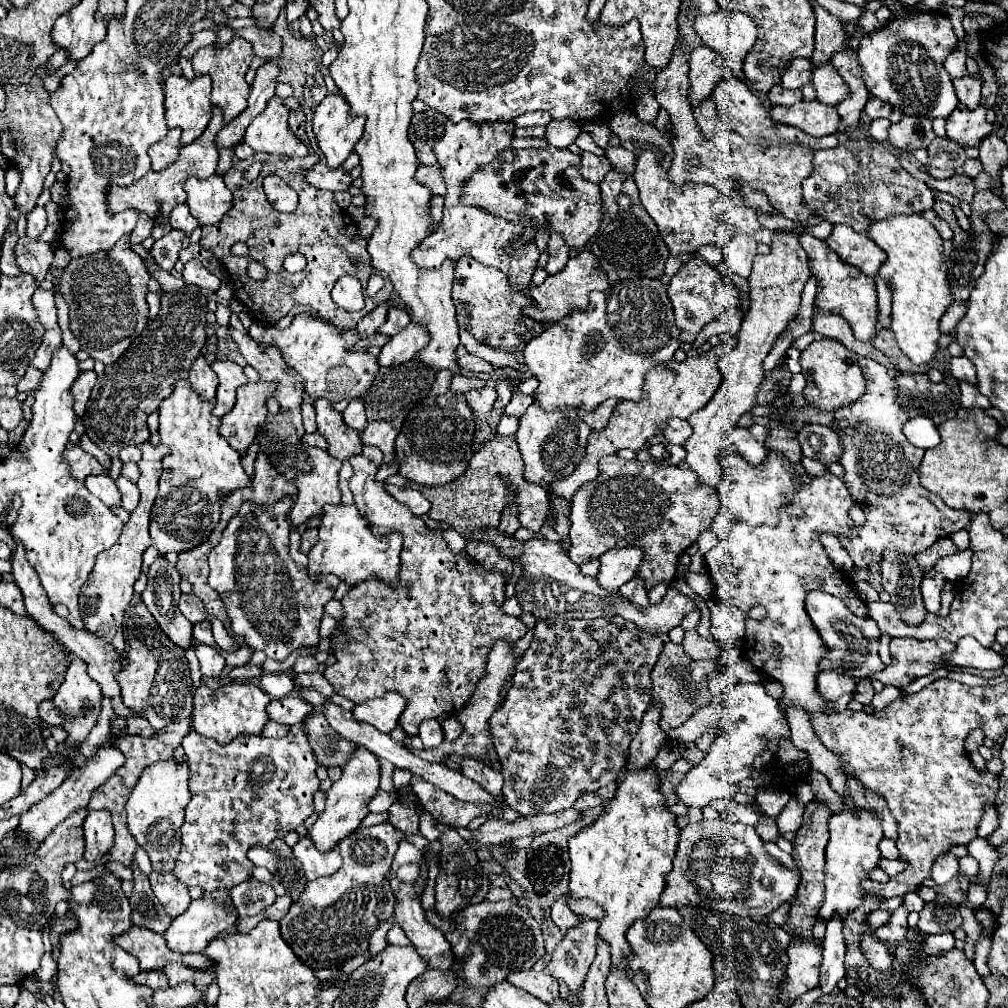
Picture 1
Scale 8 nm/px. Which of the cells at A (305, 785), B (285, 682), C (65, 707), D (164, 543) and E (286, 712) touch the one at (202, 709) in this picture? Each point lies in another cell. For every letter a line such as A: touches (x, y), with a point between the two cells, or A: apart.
A: touches (228, 742)
B: touches (266, 692)
C: apart
D: apart
E: touches (265, 709)

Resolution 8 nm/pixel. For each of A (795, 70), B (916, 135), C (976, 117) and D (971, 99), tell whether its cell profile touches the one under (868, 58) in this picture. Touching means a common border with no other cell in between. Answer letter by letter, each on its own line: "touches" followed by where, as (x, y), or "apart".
A: apart
B: touches (918, 116)
C: touches (952, 110)
D: touches (954, 90)

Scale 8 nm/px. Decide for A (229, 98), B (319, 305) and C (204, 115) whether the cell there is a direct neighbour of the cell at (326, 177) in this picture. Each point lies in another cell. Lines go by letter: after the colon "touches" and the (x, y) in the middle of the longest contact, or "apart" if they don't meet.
A: apart
B: touches (312, 184)
C: apart

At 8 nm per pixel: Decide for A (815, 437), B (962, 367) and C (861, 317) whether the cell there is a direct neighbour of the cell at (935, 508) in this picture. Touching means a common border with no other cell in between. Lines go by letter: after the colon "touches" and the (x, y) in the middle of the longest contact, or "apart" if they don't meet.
A: touches (843, 446)
B: apart
C: apart

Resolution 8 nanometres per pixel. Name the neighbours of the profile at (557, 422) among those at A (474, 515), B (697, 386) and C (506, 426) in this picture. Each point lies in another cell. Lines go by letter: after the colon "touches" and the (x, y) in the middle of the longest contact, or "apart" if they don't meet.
A: touches (523, 467)
B: touches (576, 464)
C: touches (517, 427)

